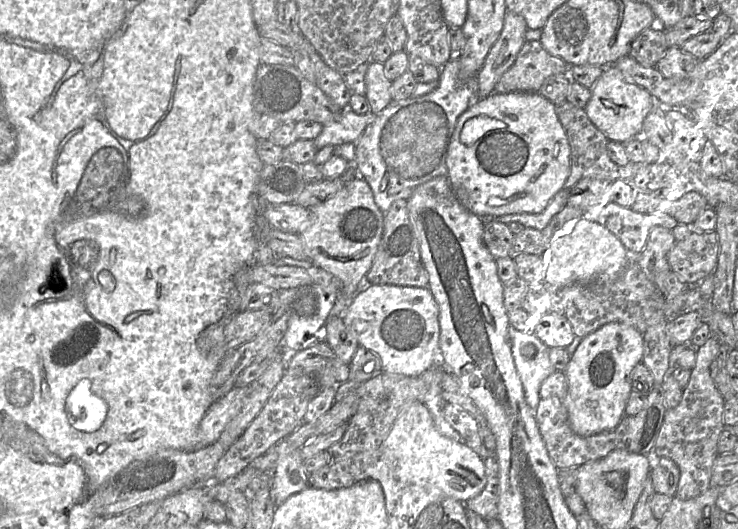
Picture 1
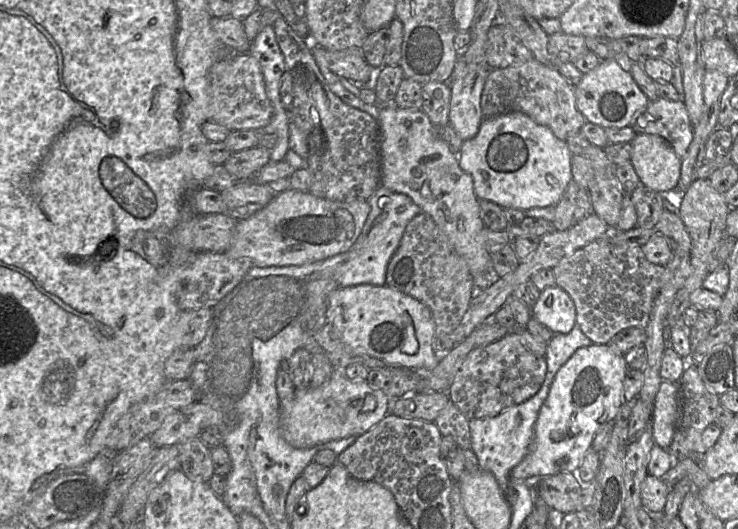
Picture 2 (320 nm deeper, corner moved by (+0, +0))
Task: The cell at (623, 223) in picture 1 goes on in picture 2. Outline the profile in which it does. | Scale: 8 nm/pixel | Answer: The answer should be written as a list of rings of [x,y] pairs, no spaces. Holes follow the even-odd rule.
[[[658,98],[650,101],[632,123],[637,134],[655,134],[664,138],[682,160],[693,139],[693,126],[682,99]]]

